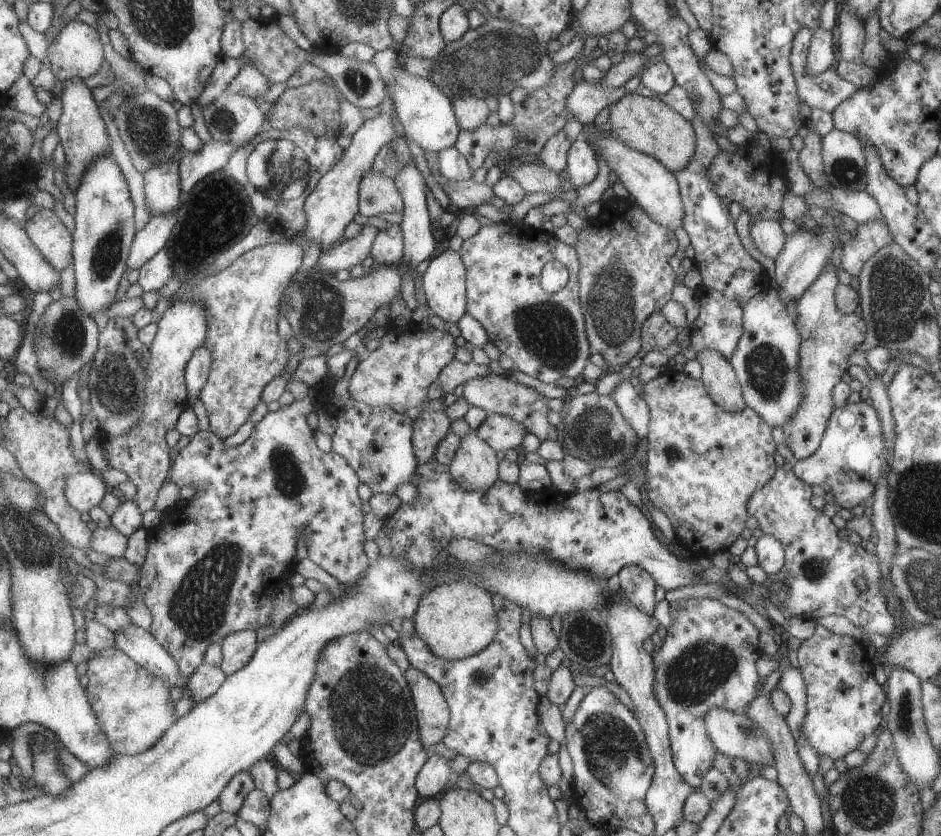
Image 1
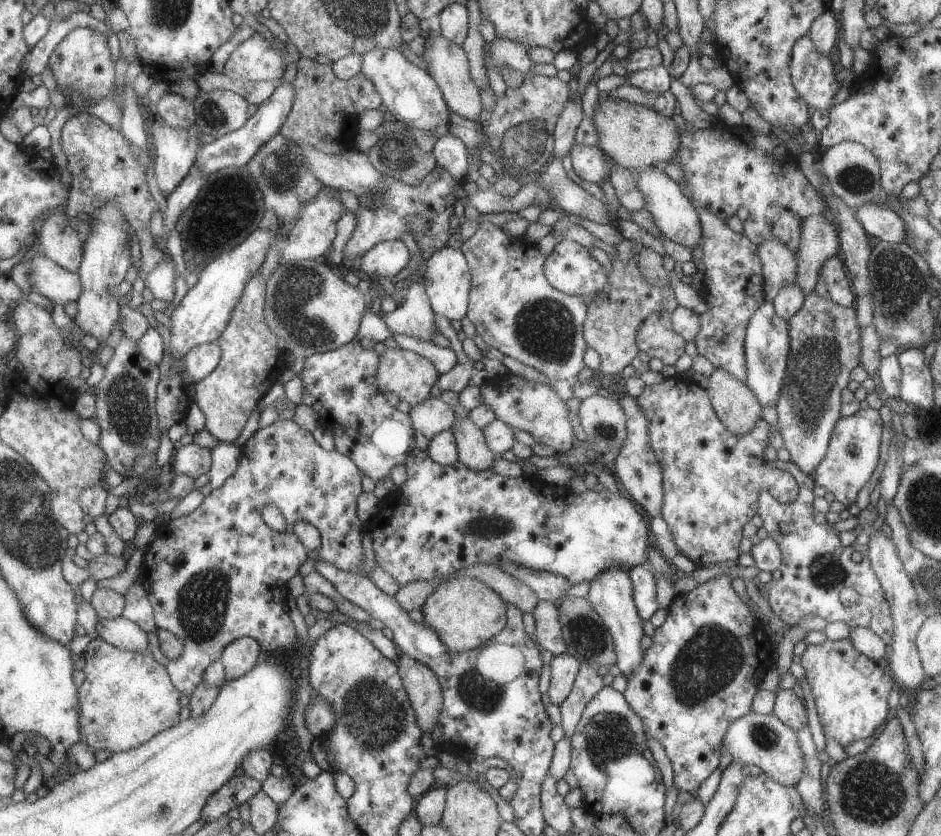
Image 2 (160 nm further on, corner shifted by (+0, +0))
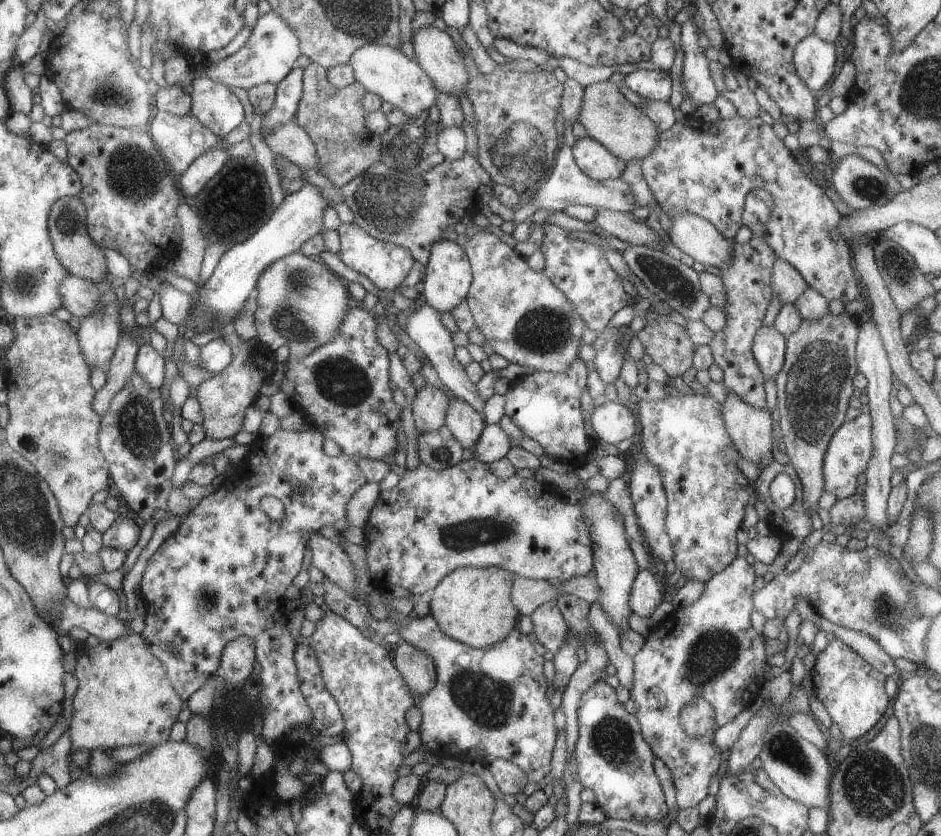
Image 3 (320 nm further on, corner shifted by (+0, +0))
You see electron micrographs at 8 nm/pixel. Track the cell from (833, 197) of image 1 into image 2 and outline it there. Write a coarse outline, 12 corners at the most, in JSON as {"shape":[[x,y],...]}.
{"shape":[[866,202],[854,216],[869,236],[907,243],[895,211]]}

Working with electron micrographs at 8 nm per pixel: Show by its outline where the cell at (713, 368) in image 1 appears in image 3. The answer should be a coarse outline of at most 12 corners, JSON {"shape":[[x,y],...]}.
{"shape":[[729,391],[720,413],[739,456],[771,464],[770,412]]}

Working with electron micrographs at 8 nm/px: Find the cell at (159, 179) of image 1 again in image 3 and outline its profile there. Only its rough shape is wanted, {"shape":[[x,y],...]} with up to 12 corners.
{"shape":[[158,110],[146,129],[180,175],[218,138],[190,112]]}

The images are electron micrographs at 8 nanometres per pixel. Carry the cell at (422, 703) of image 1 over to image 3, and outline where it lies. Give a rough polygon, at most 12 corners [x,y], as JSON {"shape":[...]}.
{"shape":[[408,642],[393,662],[409,690],[425,694],[435,686],[432,658]]}

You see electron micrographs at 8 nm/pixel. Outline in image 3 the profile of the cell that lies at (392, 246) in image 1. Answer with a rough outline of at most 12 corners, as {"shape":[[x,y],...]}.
{"shape":[[354,221],[335,230],[338,257],[381,290],[413,266],[402,246],[378,241]]}

